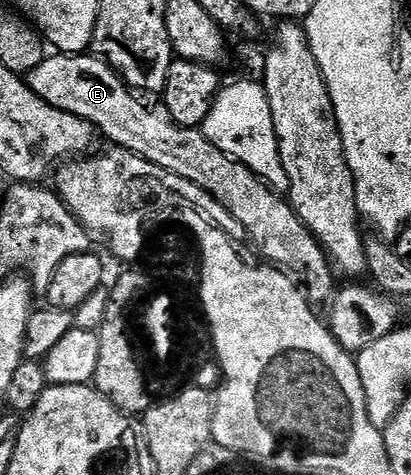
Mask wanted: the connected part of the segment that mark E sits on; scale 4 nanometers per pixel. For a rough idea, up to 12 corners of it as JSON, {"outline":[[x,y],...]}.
{"outline":[[48,54],[42,102],[202,186],[309,301],[334,269],[291,203],[99,55]]}

